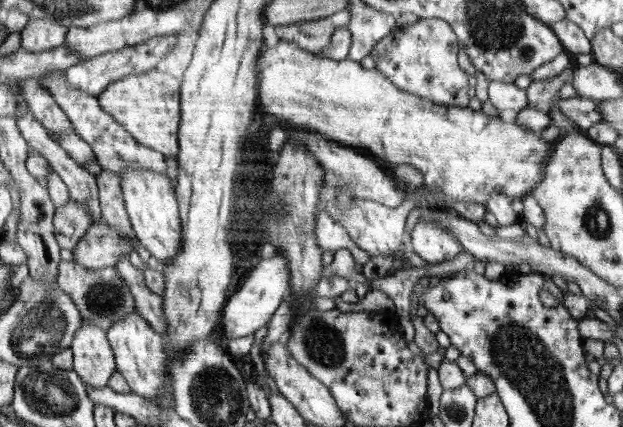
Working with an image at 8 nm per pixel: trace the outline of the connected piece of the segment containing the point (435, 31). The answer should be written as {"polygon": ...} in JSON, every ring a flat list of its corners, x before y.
{"polygon":[[419,19,416,24,409,26,405,32,393,30,383,36,375,48,371,50,371,58,375,61,376,69,386,73,386,76,405,92,415,93,417,96,434,101,437,105,465,108,469,104,467,96,467,74,459,70,457,64,459,44,451,24,440,19]]}

